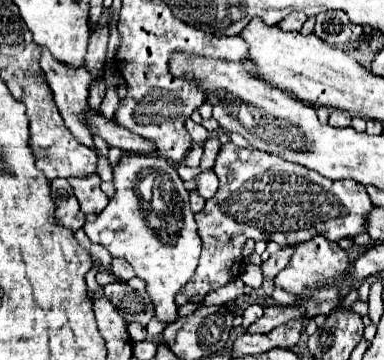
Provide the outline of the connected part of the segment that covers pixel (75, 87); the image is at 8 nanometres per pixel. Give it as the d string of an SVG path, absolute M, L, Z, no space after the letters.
M43 49L41 67L43 67L45 75L47 75L49 87L51 87L51 91L53 91L53 97L55 97L55 103L57 103L57 107L59 107L59 113L61 113L61 117L63 117L63 121L65 121L65 127L73 133L73 137L75 137L81 145L85 145L85 147L99 152L95 146L93 146L93 135L91 135L89 125L87 125L87 113L89 113L89 103L87 103L87 99L89 99L89 85L91 85L93 81L91 73L85 67L69 69L69 67L57 63L47 49Z

